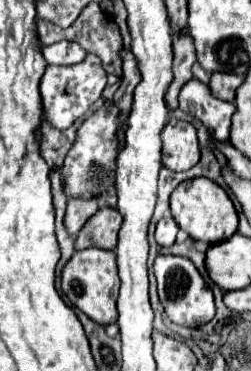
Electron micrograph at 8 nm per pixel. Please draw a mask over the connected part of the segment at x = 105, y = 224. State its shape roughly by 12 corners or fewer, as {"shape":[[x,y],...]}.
{"shape":[[100,207],[82,227],[76,249],[114,249],[122,215]]}

